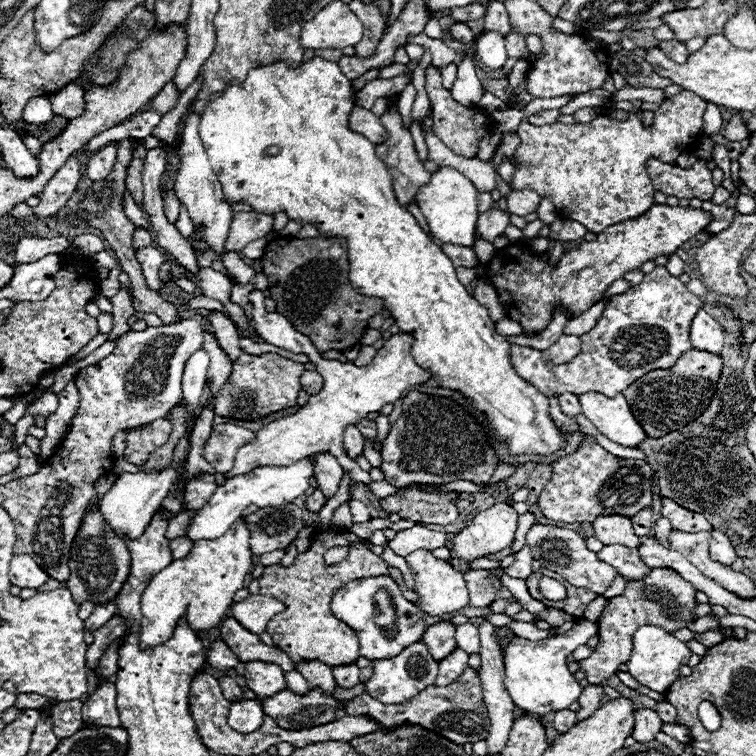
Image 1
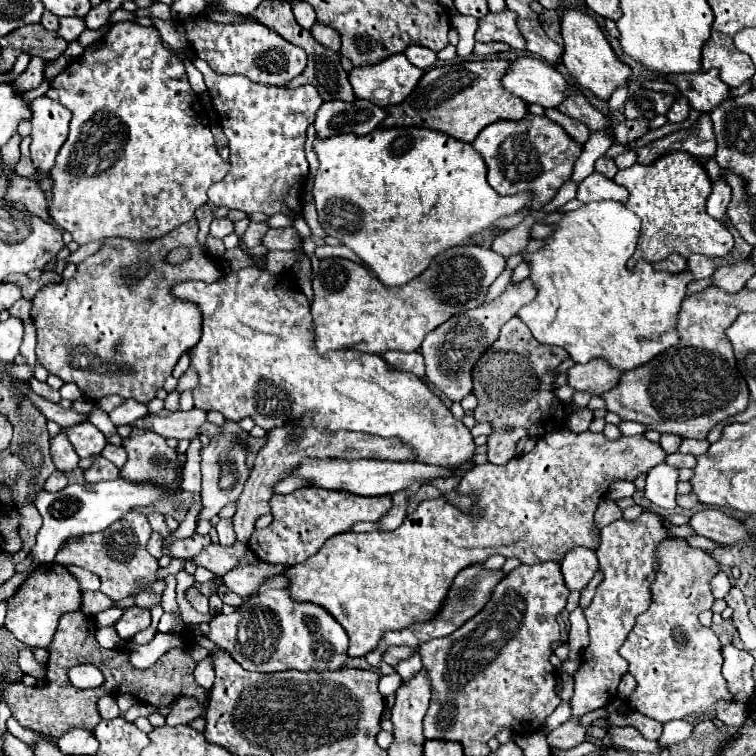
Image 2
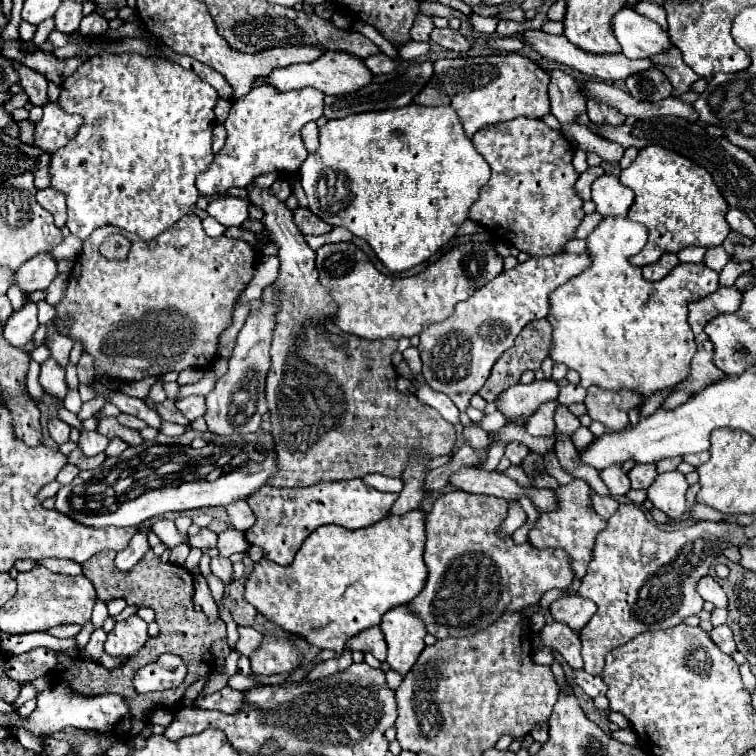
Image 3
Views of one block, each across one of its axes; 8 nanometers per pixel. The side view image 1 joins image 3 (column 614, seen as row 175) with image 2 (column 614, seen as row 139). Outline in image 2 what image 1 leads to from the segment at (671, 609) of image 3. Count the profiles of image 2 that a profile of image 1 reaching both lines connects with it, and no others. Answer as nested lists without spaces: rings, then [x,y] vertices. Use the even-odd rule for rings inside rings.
[[[642,512],[642,516],[634,522],[620,518],[602,528],[596,556],[600,560],[600,568],[604,570],[604,580],[596,588],[590,606],[584,610],[590,626],[590,646],[582,652],[580,670],[574,674],[574,696],[570,700],[572,720],[548,734],[550,748],[570,750],[578,746],[586,738],[586,728],[578,728],[578,718],[586,712],[606,706],[614,698],[622,676],[628,672],[628,662],[618,654],[618,648],[634,628],[636,616],[642,614],[650,604],[650,584],[656,578],[658,568],[654,548],[664,538],[666,530],[660,516],[650,512]]]

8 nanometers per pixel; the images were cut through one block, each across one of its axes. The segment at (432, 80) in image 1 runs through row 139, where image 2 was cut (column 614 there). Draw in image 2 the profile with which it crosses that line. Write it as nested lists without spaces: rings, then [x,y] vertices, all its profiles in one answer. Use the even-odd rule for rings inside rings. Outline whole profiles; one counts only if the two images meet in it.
[[[564,426],[550,436],[540,438],[532,452],[516,456],[504,466],[474,466],[472,472],[462,478],[460,490],[478,494],[480,506],[476,508],[476,516],[464,516],[454,504],[448,504],[448,500],[436,498],[422,502],[404,518],[396,532],[342,532],[328,538],[318,554],[288,568],[286,576],[290,580],[292,598],[328,608],[328,612],[332,612],[350,636],[348,654],[366,656],[378,648],[386,632],[404,630],[412,624],[432,620],[440,612],[456,574],[472,564],[484,562],[494,554],[518,558],[522,564],[540,564],[546,560],[560,562],[574,546],[588,546],[596,550],[598,540],[594,540],[592,526],[594,512],[600,498],[606,496],[610,484],[616,480],[634,480],[638,474],[662,464],[664,458],[666,452],[658,444],[648,442],[644,436],[620,436],[610,440],[604,434],[594,432],[574,434],[568,426]]]

